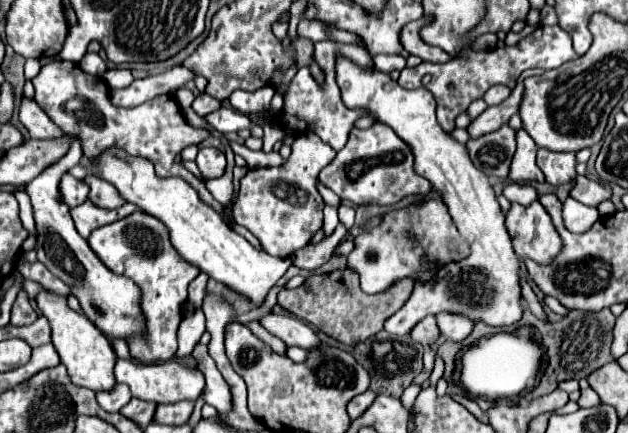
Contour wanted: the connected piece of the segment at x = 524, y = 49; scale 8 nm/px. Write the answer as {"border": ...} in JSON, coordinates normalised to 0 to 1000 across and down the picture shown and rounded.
{"border":[[[858,60],[846,83],[833,88],[820,106],[798,106],[766,120],[740,120],[734,134],[715,139],[709,148],[686,148],[670,143],[664,157],[642,157],[635,176],[635,194],[642,203],[680,203],[689,212],[696,231],[696,277],[709,305],[725,300],[725,273],[747,249],[747,240],[766,226],[782,199],[804,194],[820,203],[823,180],[833,162],[842,157],[865,157],[881,162],[893,148],[916,139],[919,125],[909,106],[909,83],[893,60]]]}

